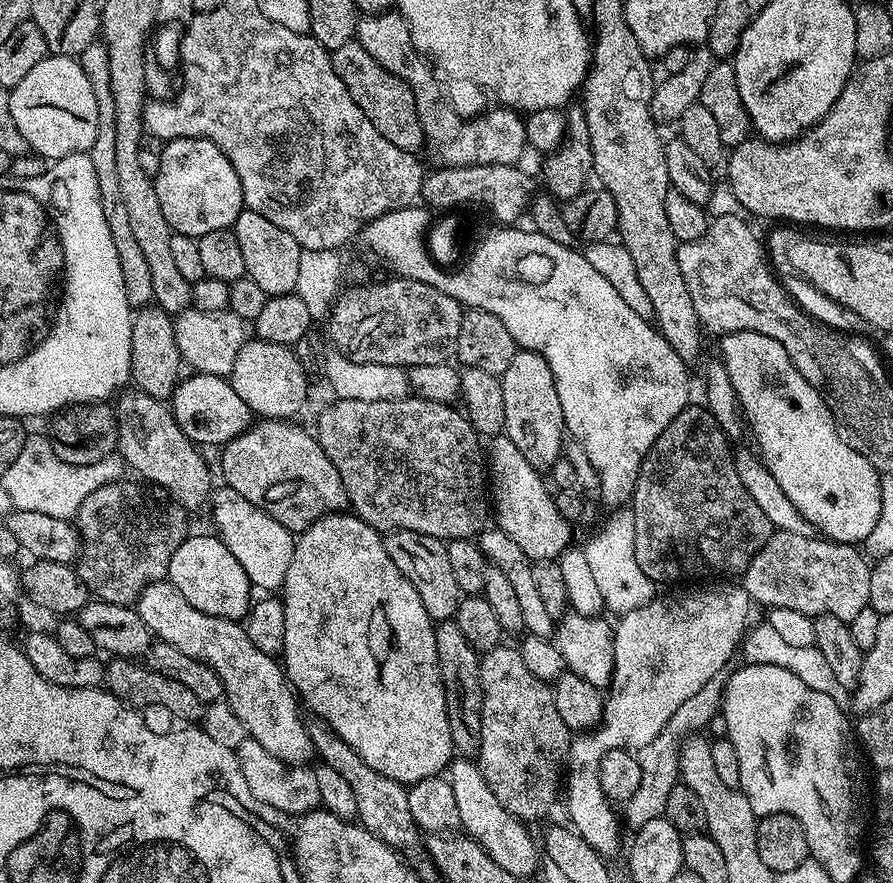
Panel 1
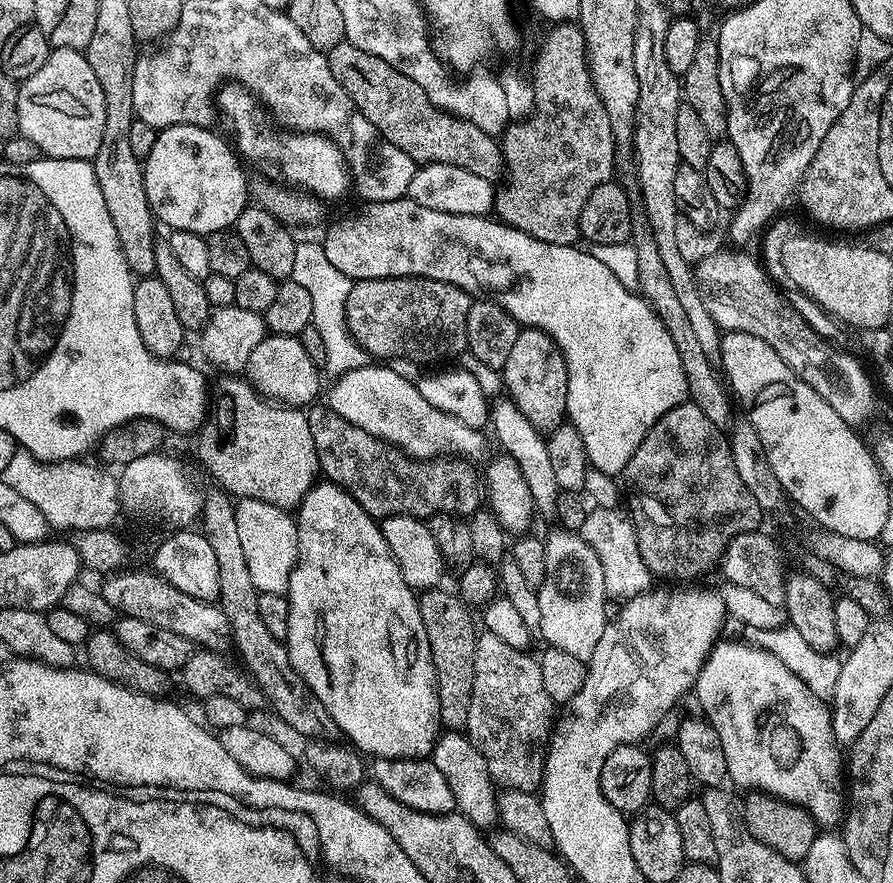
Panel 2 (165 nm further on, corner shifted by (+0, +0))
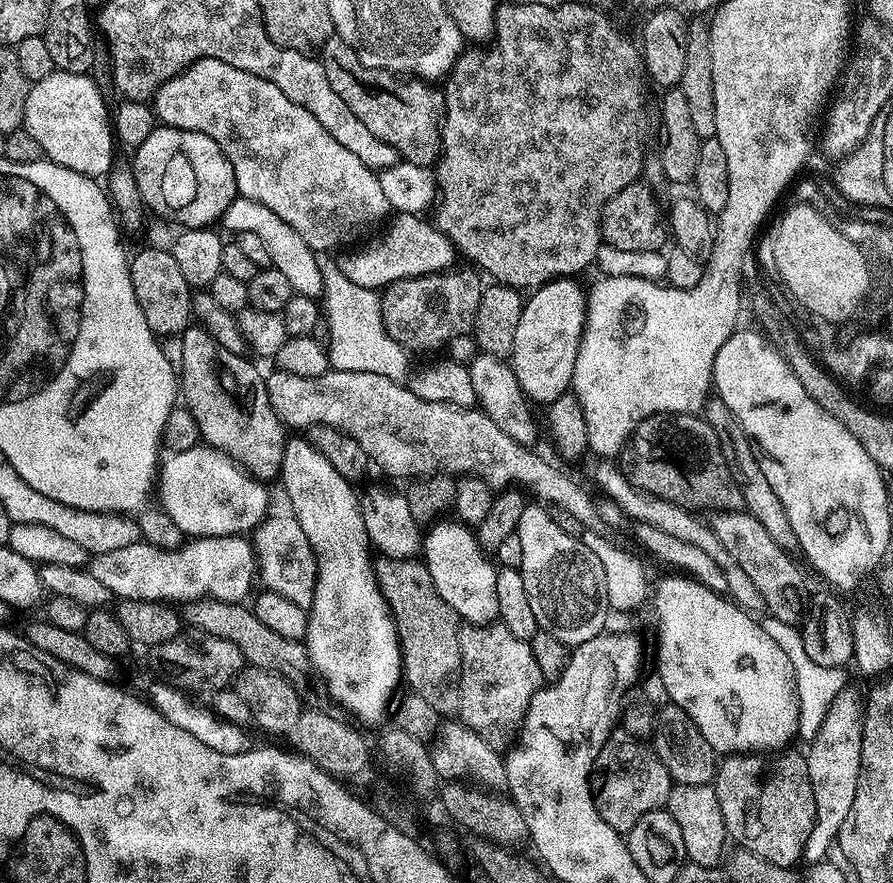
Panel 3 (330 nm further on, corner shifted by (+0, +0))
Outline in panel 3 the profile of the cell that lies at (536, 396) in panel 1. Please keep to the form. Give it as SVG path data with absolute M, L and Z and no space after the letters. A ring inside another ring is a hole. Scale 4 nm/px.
M561 278L541 284L525 299L522 318L518 318L510 365L518 385L533 405L552 404L554 398L562 398L572 387L584 320L589 316L585 289L576 283L575 279Z

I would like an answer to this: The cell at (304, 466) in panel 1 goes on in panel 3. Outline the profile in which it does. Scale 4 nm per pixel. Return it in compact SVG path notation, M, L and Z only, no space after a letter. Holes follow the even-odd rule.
M190 326L180 336L183 347L182 366L178 370L178 384L184 387L182 404L188 408L197 422L200 431L199 439L209 448L217 448L226 454L235 464L250 476L255 476L261 482L275 481L280 475L280 467L284 458L284 447L288 445L289 437L284 436L286 426L274 414L274 406L270 406L268 391L264 385L265 377L248 361L247 355L239 356L214 342L208 331L199 326Z

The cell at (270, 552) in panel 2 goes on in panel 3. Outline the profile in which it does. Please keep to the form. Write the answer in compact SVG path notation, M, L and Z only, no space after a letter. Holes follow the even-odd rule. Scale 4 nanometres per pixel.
M269 515L255 527L250 543L256 553L259 583L264 583L261 585L267 591L282 594L282 598L290 598L290 602L298 606L311 608L316 585L316 555L295 516Z

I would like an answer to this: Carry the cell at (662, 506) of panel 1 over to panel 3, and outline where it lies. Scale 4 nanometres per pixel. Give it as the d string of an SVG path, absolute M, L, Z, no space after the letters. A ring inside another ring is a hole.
M672 410L667 414L646 418L632 431L631 440L624 445L622 459L629 482L640 492L648 492L651 496L657 496L666 502L674 502L697 514L738 512L744 508L742 490L732 477L731 463L724 456L722 446L718 442L718 434L714 434L703 415Z

